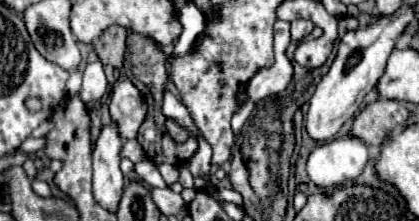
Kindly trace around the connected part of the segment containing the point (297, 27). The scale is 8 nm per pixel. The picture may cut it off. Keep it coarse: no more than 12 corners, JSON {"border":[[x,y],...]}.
{"border":[[309,20],[291,22],[291,40],[301,40],[313,30]]}

